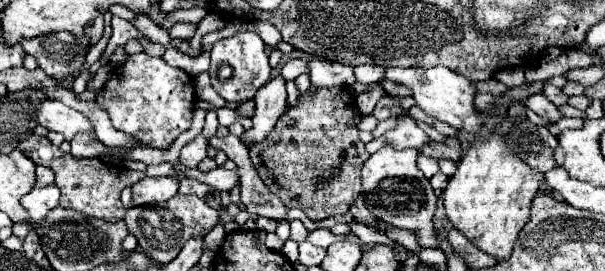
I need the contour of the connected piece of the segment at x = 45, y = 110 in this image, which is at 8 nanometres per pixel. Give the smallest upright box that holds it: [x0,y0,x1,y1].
[38,100,96,140]

